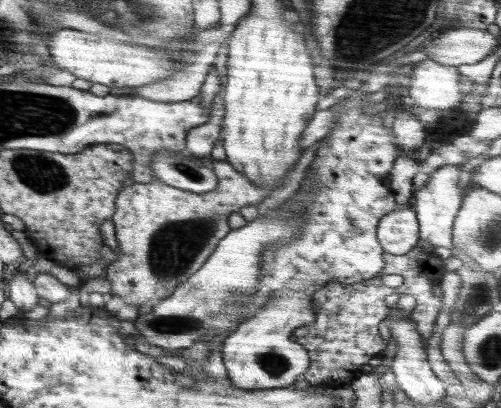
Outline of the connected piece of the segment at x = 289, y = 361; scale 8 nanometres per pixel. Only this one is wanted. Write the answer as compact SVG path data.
M303 291L275 292L267 305L254 317L243 320L223 343L221 355L231 387L241 390L265 390L292 387L300 383L301 376L309 369L305 349L294 341L292 331L314 322L314 293Z

